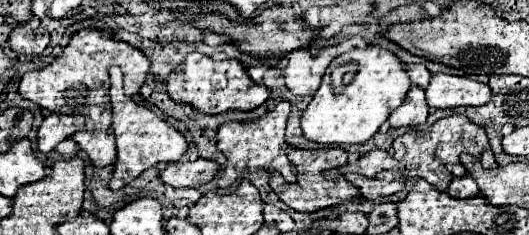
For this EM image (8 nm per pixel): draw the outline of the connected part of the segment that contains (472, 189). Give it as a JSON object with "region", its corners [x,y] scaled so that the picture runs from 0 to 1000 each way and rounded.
{"region":[[[877,745],[877,753],[866,753],[866,762],[851,770],[847,821],[851,821],[851,838],[862,838],[862,847],[900,838],[904,830],[904,787],[888,745]]]}

